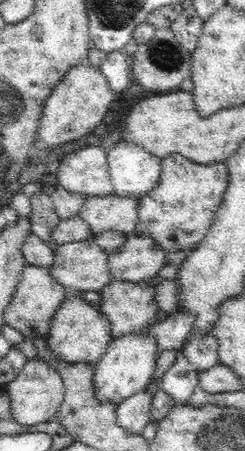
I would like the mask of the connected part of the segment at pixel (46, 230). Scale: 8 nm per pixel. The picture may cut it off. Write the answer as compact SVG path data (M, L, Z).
M37 192L30 197L31 231L39 239L42 239L47 245L58 246L52 243L52 229L61 221L54 209L53 200L45 192Z

